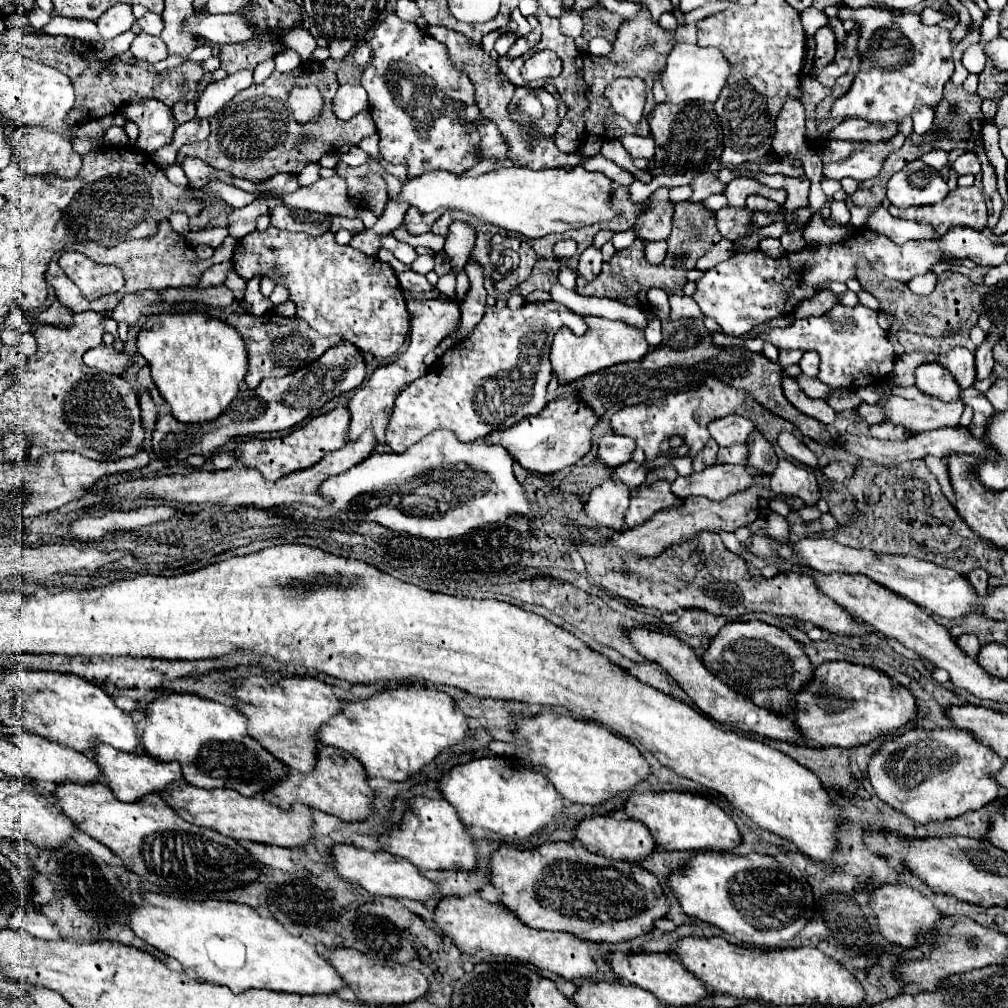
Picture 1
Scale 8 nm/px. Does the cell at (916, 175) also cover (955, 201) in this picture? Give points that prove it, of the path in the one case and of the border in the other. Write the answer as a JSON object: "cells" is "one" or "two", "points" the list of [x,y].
{"cells":"two","points":[[891,205],[901,209],[912,206],[934,205],[943,201],[950,193],[950,190]]}

